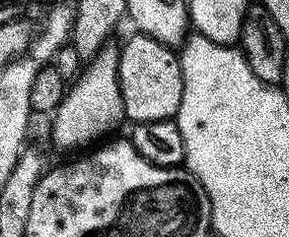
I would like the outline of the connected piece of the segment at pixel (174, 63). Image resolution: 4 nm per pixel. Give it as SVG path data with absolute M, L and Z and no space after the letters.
M134 32L132 36L119 49L119 87L126 118L133 123L176 118L183 99L180 56L170 46L151 39L146 33Z

